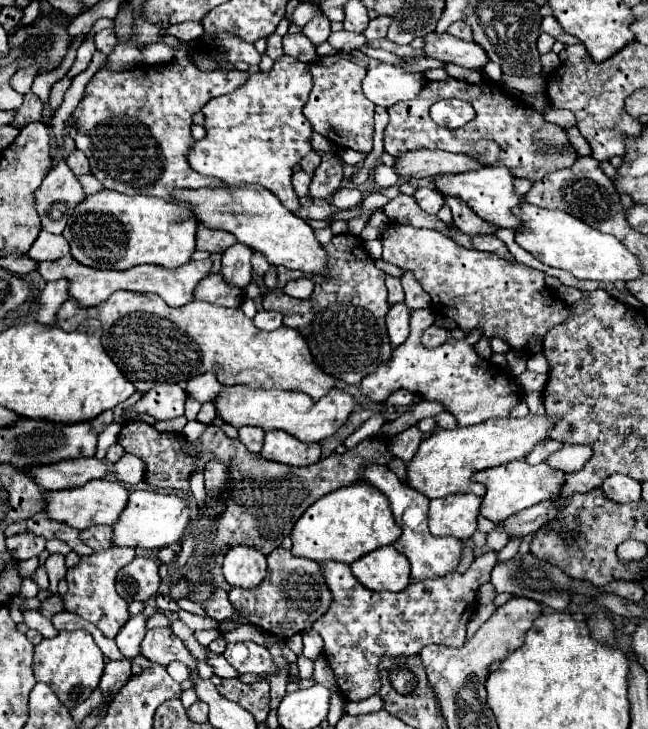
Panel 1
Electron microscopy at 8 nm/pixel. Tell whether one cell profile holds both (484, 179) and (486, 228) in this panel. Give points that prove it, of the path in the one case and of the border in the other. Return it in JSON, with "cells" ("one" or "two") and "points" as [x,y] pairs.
{"cells":"two","points":[[443,199],[447,196],[461,199],[478,217],[493,223],[493,226],[498,226],[499,228]]}

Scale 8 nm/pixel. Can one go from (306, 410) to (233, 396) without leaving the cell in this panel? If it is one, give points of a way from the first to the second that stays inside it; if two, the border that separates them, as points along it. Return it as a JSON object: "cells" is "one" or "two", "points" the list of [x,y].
{"cells":"one","points":[[295,402],[283,402],[273,405]]}

